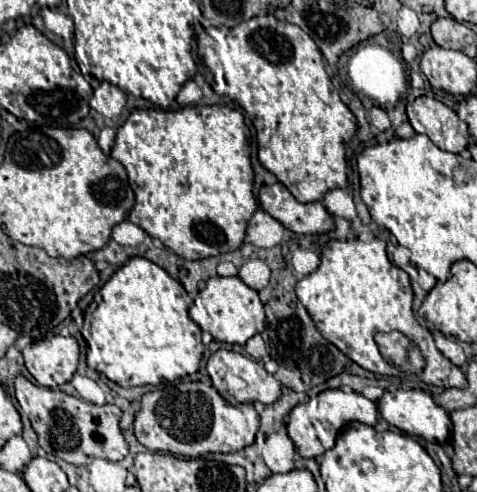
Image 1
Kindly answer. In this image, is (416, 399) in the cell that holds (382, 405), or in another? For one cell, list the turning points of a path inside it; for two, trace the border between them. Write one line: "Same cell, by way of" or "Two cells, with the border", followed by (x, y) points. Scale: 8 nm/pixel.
Same cell, by way of (418, 405)

